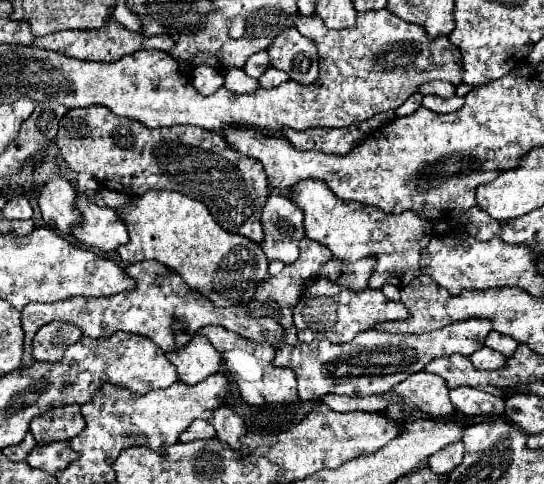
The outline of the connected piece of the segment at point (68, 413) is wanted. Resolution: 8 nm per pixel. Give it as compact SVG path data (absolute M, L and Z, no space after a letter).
M64 405L44 415L38 415L30 423L30 431L38 445L46 445L52 441L66 441L84 429L84 419L80 415L80 405Z

